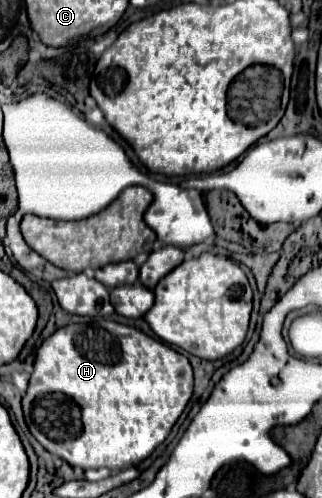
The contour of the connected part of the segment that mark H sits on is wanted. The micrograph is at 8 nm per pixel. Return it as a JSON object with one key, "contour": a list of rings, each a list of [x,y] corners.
{"contour":[[[96,320],[96,322],[84,322],[84,324],[68,324],[60,330],[56,330],[50,338],[46,338],[42,342],[42,346],[36,352],[36,362],[34,362],[34,372],[30,378],[30,386],[28,392],[22,398],[22,408],[24,408],[24,418],[26,424],[30,428],[30,432],[36,436],[36,440],[50,452],[60,456],[62,460],[66,460],[70,466],[80,466],[84,470],[88,468],[110,468],[110,470],[122,470],[128,464],[138,464],[142,460],[146,460],[156,446],[160,446],[166,436],[170,434],[172,426],[176,424],[176,420],[180,418],[180,414],[184,412],[190,396],[192,396],[192,384],[194,384],[194,376],[192,376],[192,366],[188,362],[186,356],[182,356],[180,352],[176,352],[174,348],[170,348],[168,344],[146,336],[144,332],[126,326],[126,324],[118,324],[112,320]]]}

